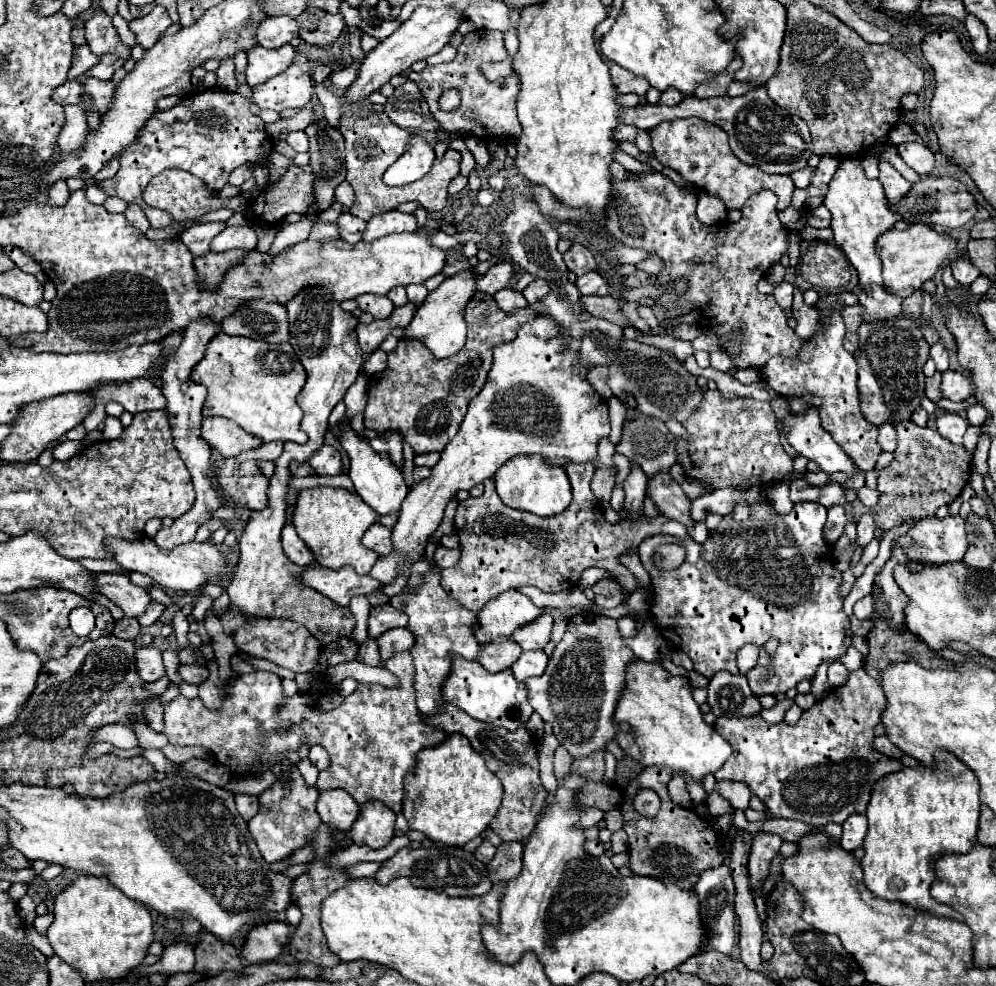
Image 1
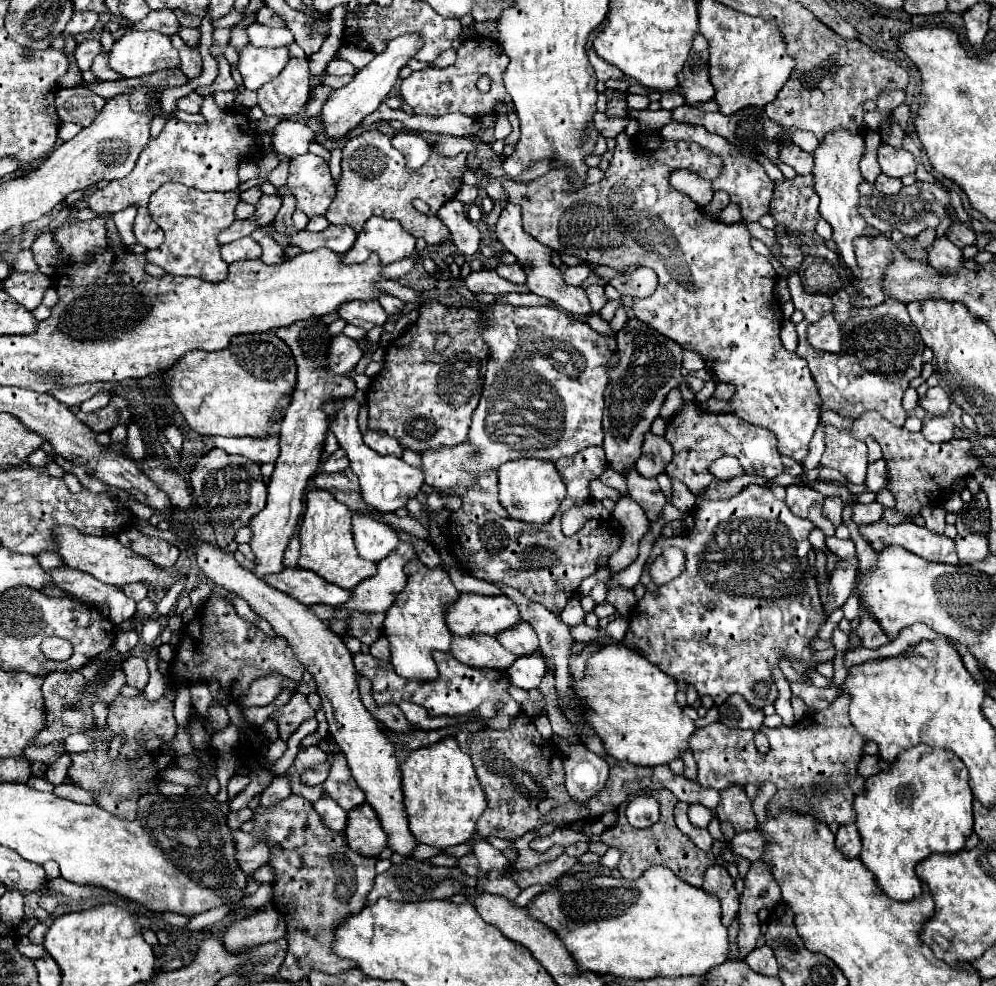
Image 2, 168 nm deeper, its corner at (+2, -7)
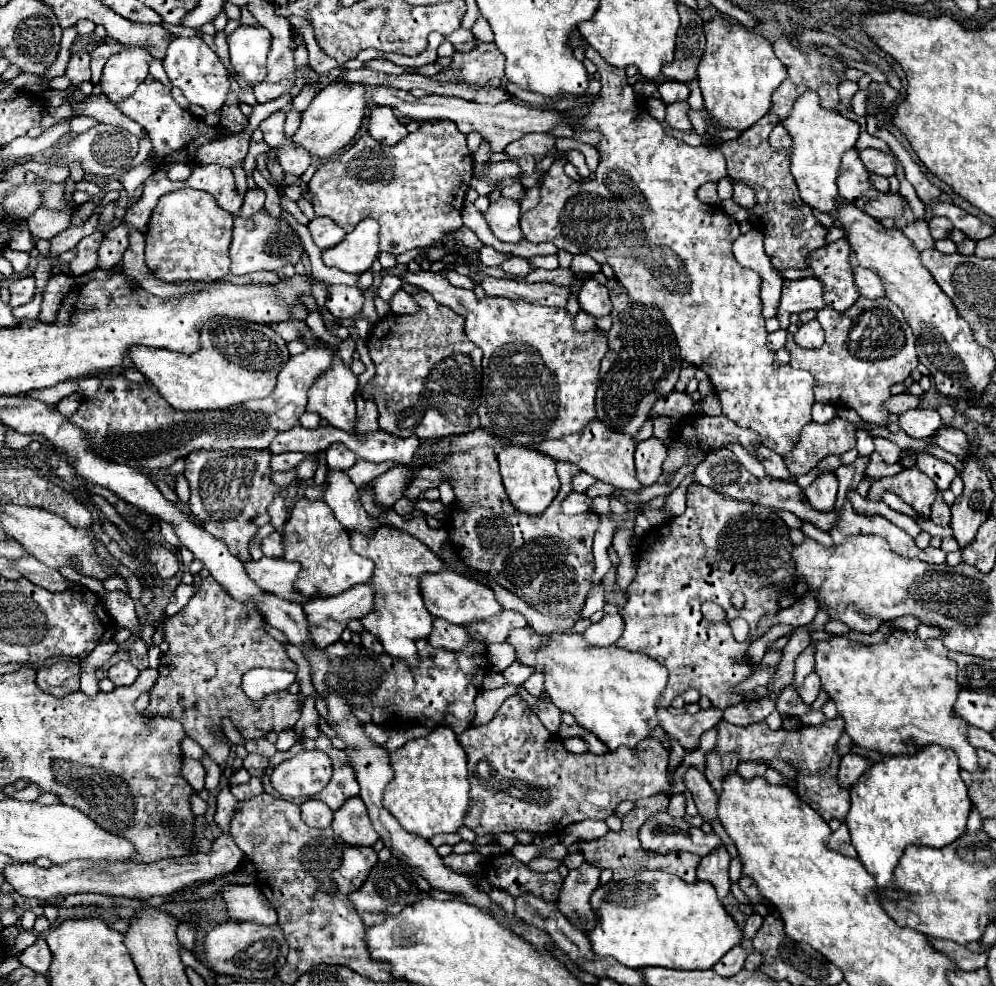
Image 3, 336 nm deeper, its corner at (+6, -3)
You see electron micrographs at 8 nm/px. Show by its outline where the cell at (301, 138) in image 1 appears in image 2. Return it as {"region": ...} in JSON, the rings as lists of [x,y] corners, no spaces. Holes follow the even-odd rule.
{"region":[[[286,119],[286,121],[282,121],[280,125],[274,127],[272,143],[274,143],[278,153],[292,159],[292,157],[308,153],[308,145],[314,139],[316,137],[314,137],[314,133],[308,125],[294,121],[294,119]]]}

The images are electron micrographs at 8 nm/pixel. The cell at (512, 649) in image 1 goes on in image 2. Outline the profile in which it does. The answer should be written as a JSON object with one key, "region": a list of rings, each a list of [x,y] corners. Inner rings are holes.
{"region":[[[454,637],[452,641],[452,651],[450,651],[458,661],[476,667],[476,669],[498,669],[498,671],[506,671],[514,661],[516,655],[510,653],[508,649],[504,649],[496,637]]]}

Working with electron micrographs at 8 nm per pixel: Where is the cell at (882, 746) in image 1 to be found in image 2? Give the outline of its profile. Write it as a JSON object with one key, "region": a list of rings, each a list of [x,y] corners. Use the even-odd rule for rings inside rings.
{"region":[[[864,755],[862,761],[860,761],[860,765],[858,765],[858,773],[864,775],[864,777],[870,777],[870,775],[880,773],[878,757],[876,757],[876,755]]]}

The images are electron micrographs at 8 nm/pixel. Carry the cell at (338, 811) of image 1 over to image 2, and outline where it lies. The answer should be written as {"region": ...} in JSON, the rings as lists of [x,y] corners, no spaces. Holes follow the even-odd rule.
{"region":[[[322,797],[314,803],[314,809],[318,811],[318,815],[322,817],[322,823],[332,829],[332,831],[344,831],[346,829],[346,821],[348,821],[348,813],[332,799],[332,797]]]}

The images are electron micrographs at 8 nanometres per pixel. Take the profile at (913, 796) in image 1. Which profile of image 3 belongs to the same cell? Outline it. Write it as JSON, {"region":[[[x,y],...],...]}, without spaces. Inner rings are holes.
{"region":[[[928,745],[916,755],[890,755],[874,763],[850,787],[846,825],[858,859],[876,879],[878,887],[892,887],[892,873],[906,845],[944,847],[966,831],[972,801],[960,777],[958,757],[940,745]]]}

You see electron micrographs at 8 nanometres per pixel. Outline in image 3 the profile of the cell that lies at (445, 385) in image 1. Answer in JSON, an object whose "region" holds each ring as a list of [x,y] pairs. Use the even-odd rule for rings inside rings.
{"region":[[[418,291],[412,295],[418,303],[418,311],[414,315],[396,315],[390,313],[380,319],[370,329],[370,337],[366,339],[370,357],[376,365],[376,375],[362,389],[362,397],[374,399],[378,405],[378,425],[382,431],[410,437],[416,435],[420,439],[440,439],[450,435],[462,435],[478,429],[478,399],[480,399],[480,381],[482,381],[482,351],[470,343],[464,333],[464,321],[452,309],[436,303],[430,293]]]}

